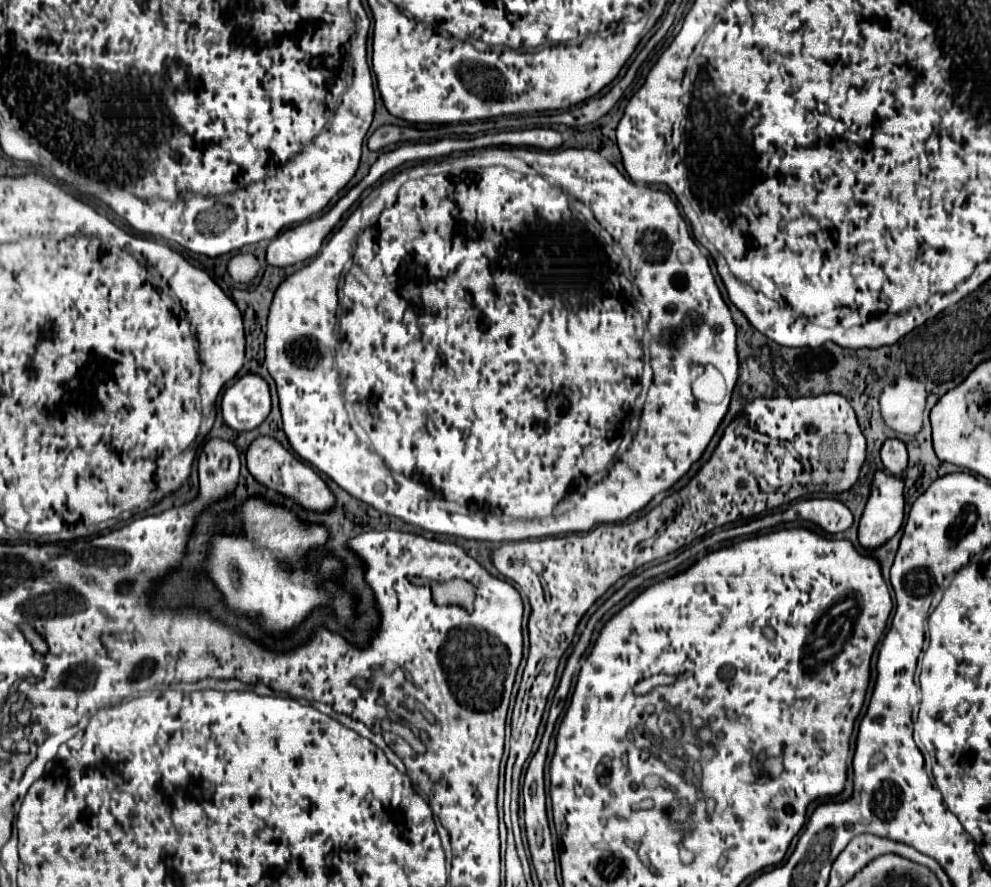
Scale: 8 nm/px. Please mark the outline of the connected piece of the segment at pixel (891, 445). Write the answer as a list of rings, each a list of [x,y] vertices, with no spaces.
[[[887,439],[881,447],[881,461],[893,475],[901,475],[907,467],[907,449],[899,439]]]

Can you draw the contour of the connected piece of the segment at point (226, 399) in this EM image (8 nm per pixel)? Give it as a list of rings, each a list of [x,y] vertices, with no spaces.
[[[243,375],[221,397],[221,415],[233,431],[259,427],[271,411],[269,385],[259,375]]]

